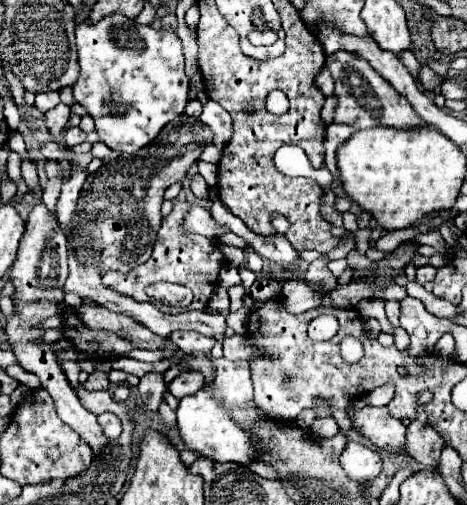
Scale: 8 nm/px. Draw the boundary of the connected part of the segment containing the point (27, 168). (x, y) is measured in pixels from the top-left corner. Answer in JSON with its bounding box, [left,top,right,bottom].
[22,159,40,193]

